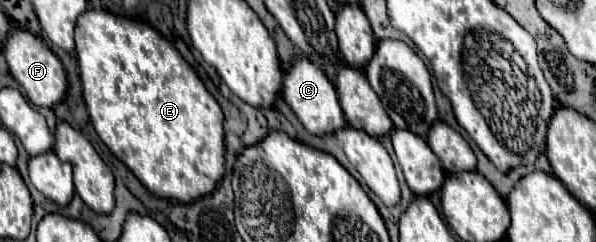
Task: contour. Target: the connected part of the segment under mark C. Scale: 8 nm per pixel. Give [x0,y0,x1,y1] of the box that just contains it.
[282,58,346,136]

